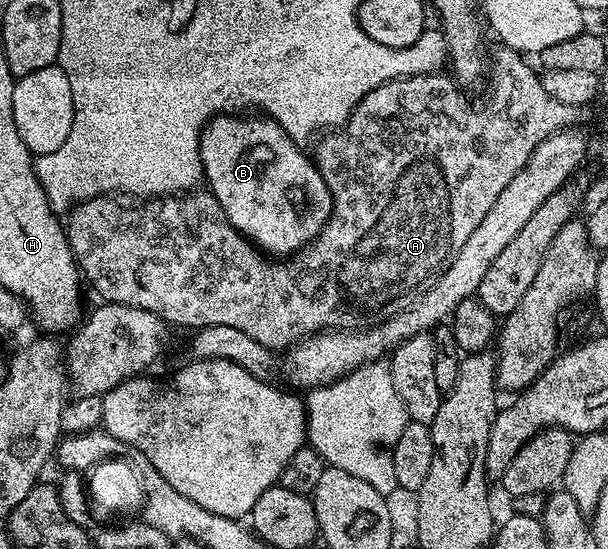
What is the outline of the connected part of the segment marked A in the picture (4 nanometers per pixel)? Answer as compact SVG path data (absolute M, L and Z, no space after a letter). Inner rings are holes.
M500 46L498 48L496 65L493 68L491 65L490 68L490 74L492 70L492 93L489 94L485 104L471 104L464 97L465 89L451 75L448 75L449 77L440 76L444 74L434 71L427 72L424 76L402 76L399 80L391 80L370 90L370 94L366 94L362 102L358 102L358 106L352 110L348 123L339 130L325 135L328 137L317 146L316 156L314 152L314 163L332 195L332 216L315 241L295 258L287 262L277 262L261 252L252 241L247 240L229 222L222 206L211 191L192 190L187 194L148 198L137 203L140 204L137 208L123 208L116 201L119 199L105 194L96 197L95 200L79 201L66 216L68 245L76 255L76 264L80 267L83 279L87 283L88 280L92 283L92 288L100 295L101 301L122 306L138 306L138 310L150 310L150 314L158 314L158 318L162 318L169 326L177 324L180 328L192 328L191 330L210 326L234 326L234 330L242 330L242 334L254 338L254 342L258 342L269 350L291 349L305 336L314 336L317 332L325 330L370 328L387 320L389 316L395 316L398 308L392 303L402 299L407 292L412 292L415 288L423 289L456 255L456 252L462 246L466 246L466 240L470 238L470 234L474 234L474 230L478 230L478 224L482 222L482 218L486 218L490 206L498 202L498 194L502 194L502 190L510 186L514 174L518 174L518 170L526 166L530 154L534 154L539 144L556 132L561 132L563 128L571 128L581 123L579 121L580 112L582 112L581 105L558 102L558 98L548 93L543 79L538 72L536 76L535 70L524 61L527 59L521 53L516 52L512 47Z

